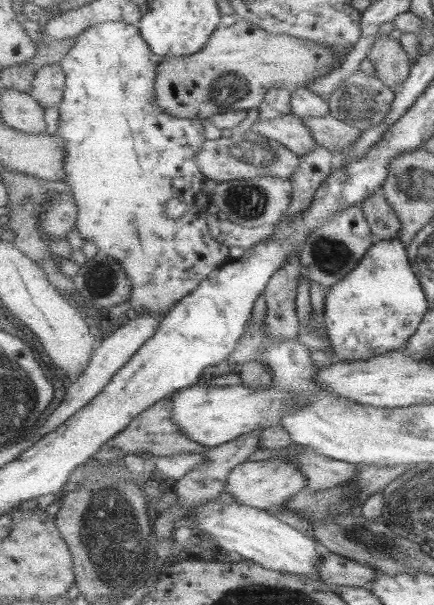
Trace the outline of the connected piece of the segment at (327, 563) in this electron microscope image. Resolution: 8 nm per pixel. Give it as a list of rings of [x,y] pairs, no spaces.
[[[324,550],[321,554],[319,572],[322,581],[332,585],[348,585],[350,587],[370,588],[377,578],[374,569],[361,564],[352,558]]]

